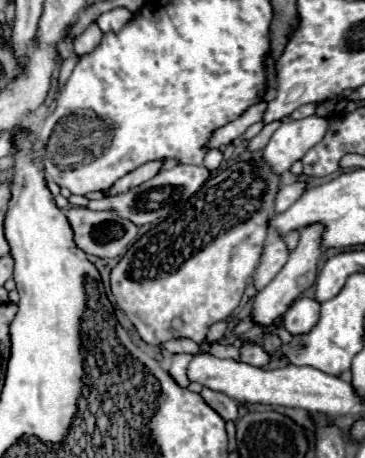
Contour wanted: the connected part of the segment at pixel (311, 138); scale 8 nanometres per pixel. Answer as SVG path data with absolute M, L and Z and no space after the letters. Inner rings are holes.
M309 116L303 120L287 120L271 136L263 150L263 160L275 174L283 174L293 162L301 160L309 148L319 144L327 132L327 118Z

